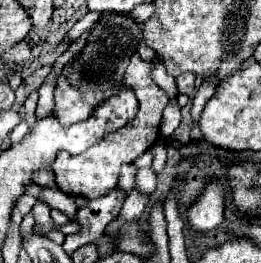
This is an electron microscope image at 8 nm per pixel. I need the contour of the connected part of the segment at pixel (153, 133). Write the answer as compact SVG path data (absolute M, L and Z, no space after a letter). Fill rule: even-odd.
M132 56L132 62L124 76L124 82L134 88L134 92L140 100L140 110L138 110L136 118L132 122L128 122L124 128L106 134L100 142L96 142L90 150L86 150L82 154L72 156L68 152L60 152L56 156L56 162L52 164L52 170L56 174L56 182L62 192L78 194L78 196L86 196L86 198L106 196L118 184L120 164L134 162L142 152L146 152L156 142L158 128L162 122L162 112L168 104L166 92L150 78L150 64L142 62L138 56Z

